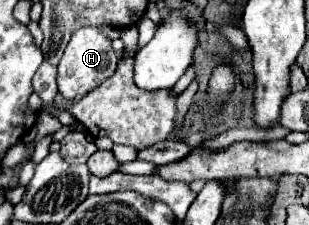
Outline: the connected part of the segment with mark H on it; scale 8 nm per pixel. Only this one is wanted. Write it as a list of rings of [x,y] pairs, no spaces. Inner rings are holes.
[[[86,26],[72,34],[66,52],[58,64],[58,90],[64,98],[80,98],[88,92],[92,92],[96,86],[100,86],[106,78],[110,78],[116,70],[118,56],[112,50],[112,40],[98,28],[98,26]]]

